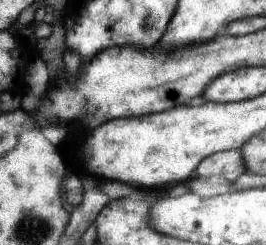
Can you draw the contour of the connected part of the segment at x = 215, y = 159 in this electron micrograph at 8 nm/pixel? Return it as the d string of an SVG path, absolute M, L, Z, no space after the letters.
M238 149L223 150L209 154L197 166L191 178L206 178L220 175L228 182L233 182L246 171Z

